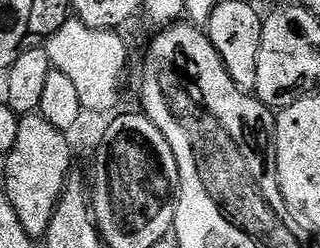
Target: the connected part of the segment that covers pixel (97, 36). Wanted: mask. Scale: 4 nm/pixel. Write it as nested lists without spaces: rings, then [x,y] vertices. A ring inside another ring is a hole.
[[[70,18],[47,39],[51,67],[71,79],[85,111],[106,112],[116,107],[120,100],[118,88],[128,58],[126,44],[120,35],[117,31],[90,29],[77,18]]]

